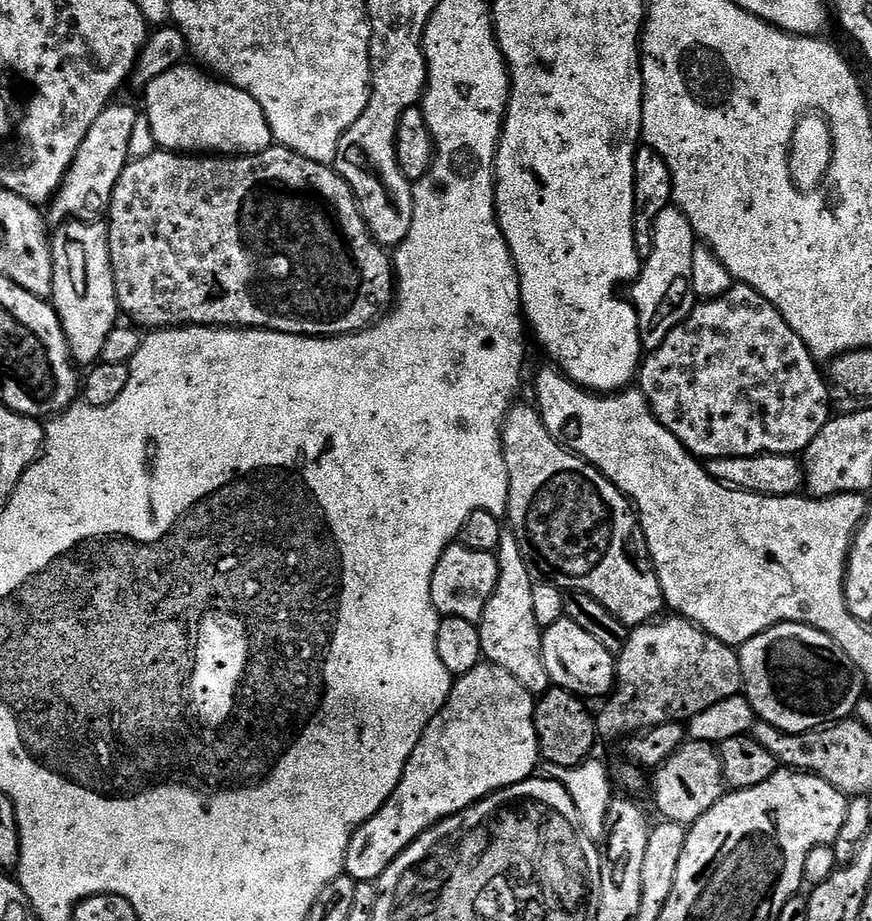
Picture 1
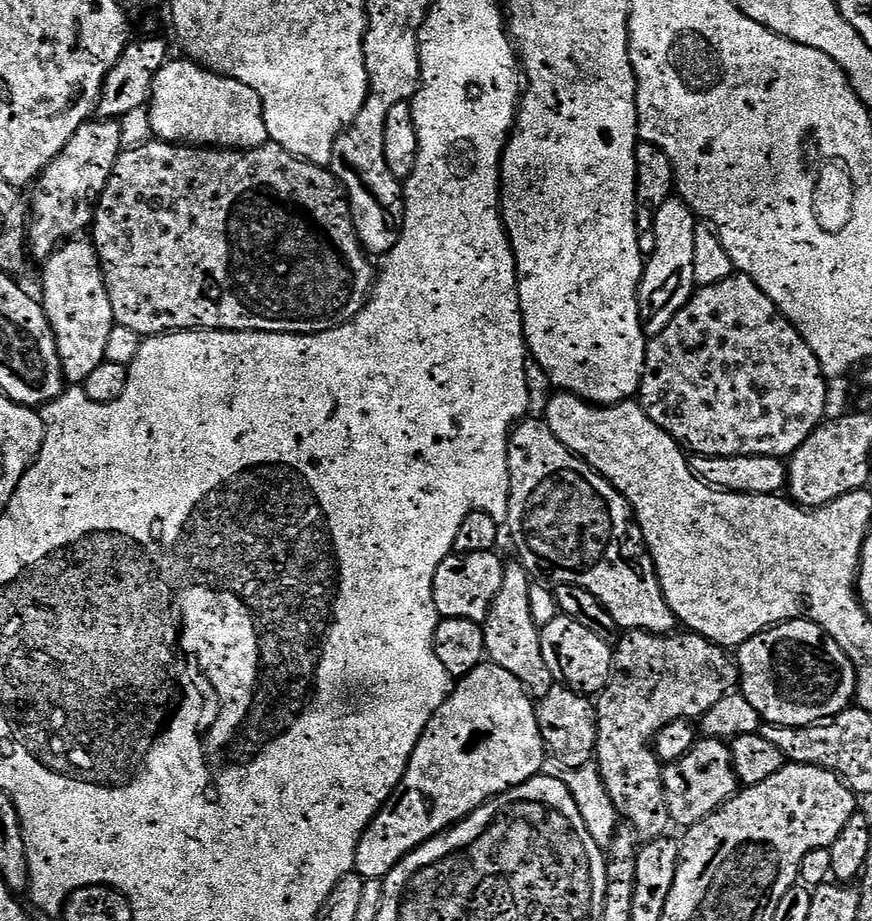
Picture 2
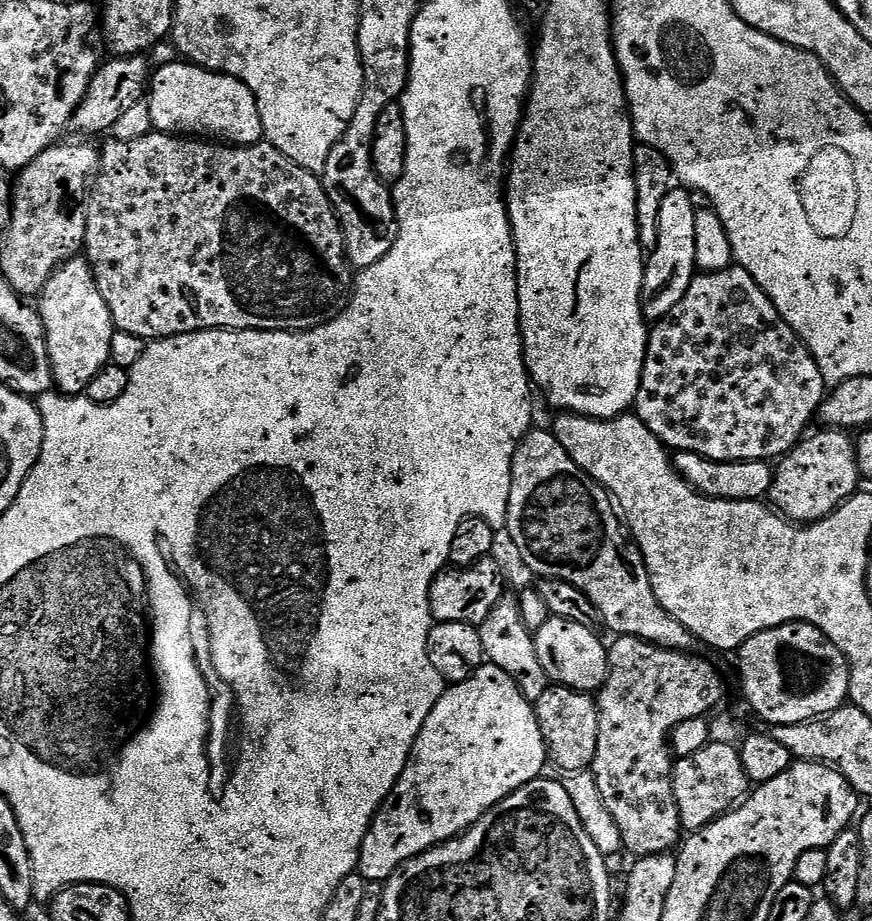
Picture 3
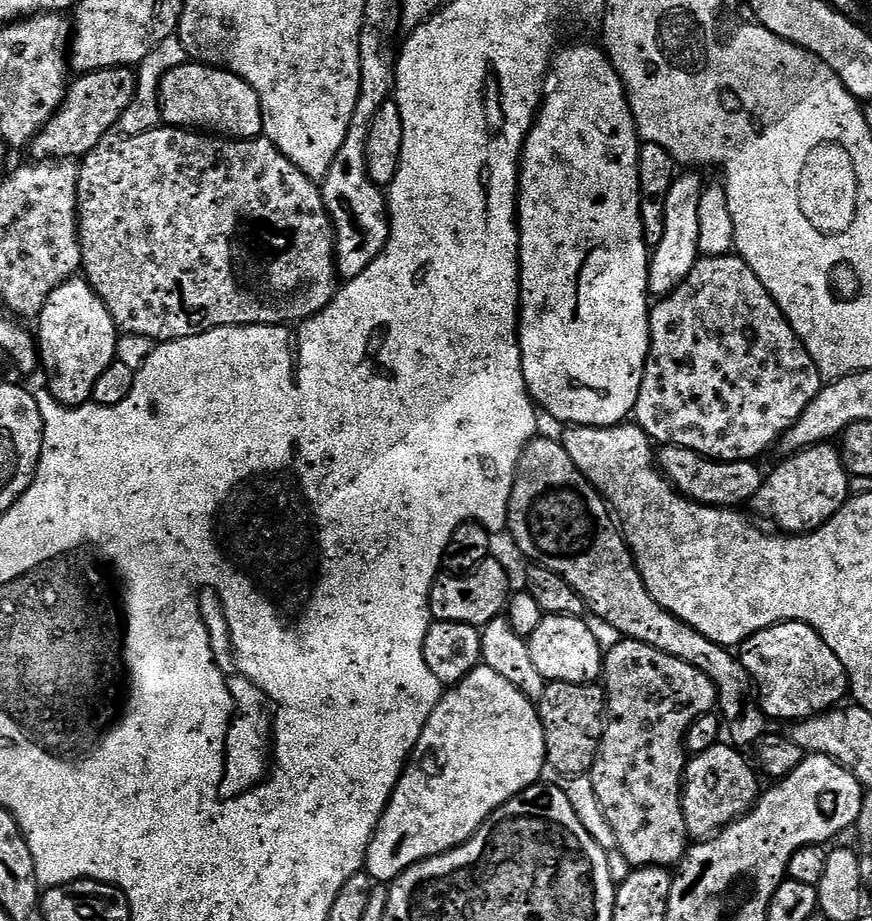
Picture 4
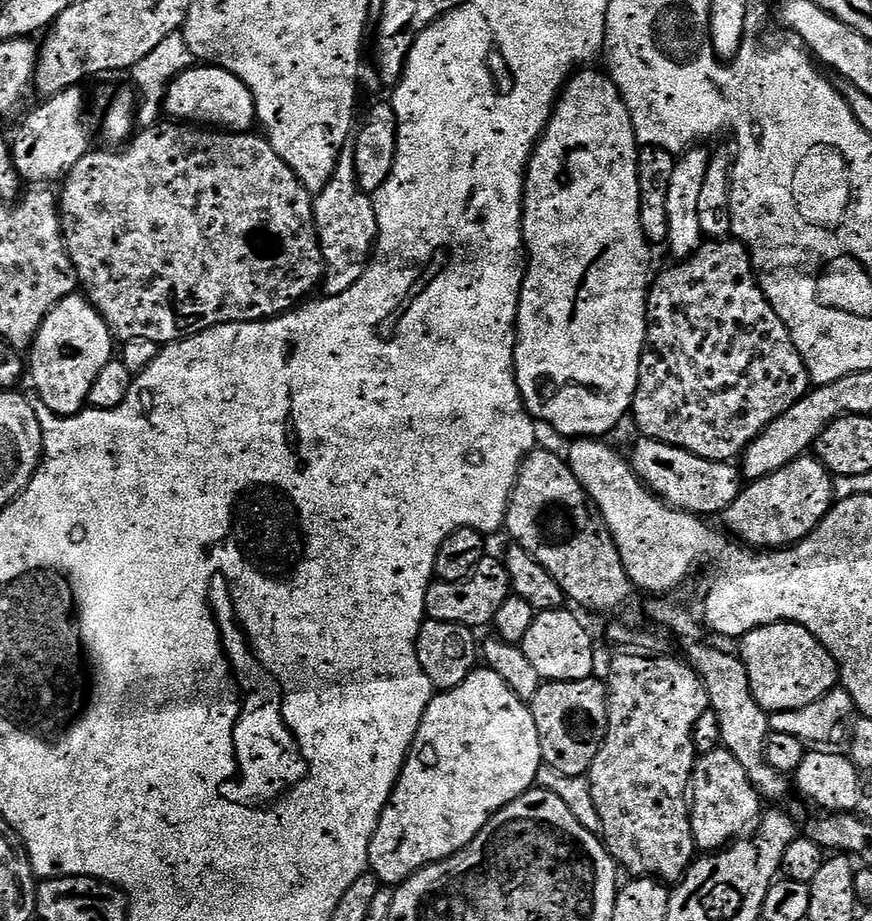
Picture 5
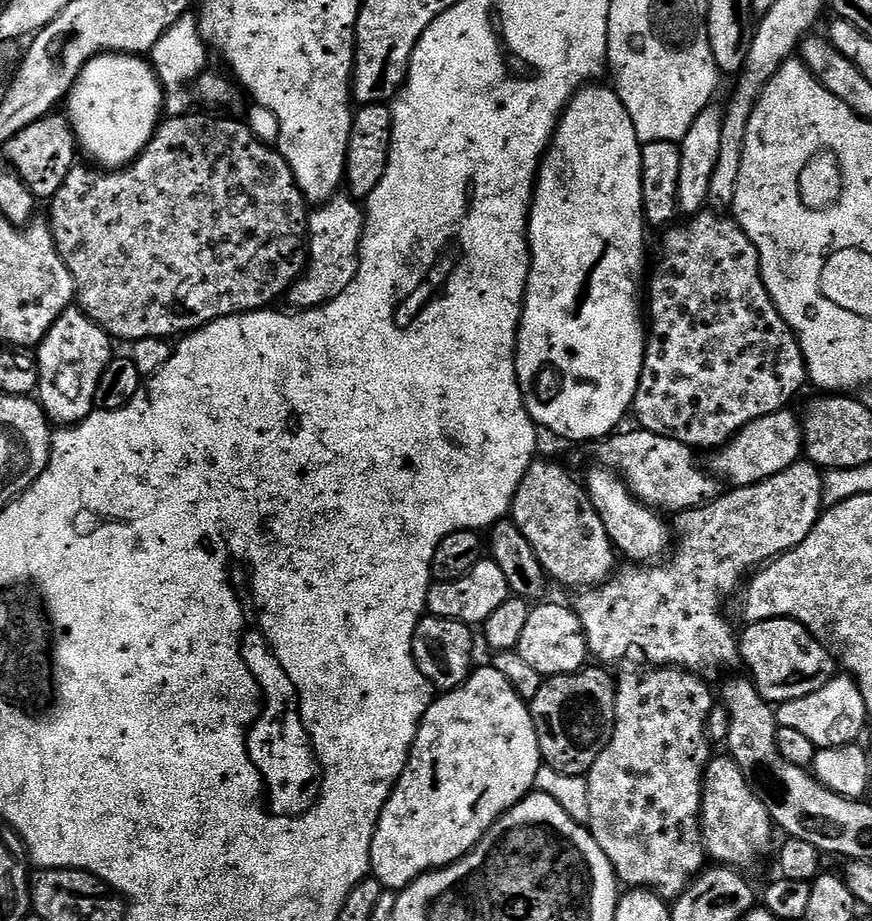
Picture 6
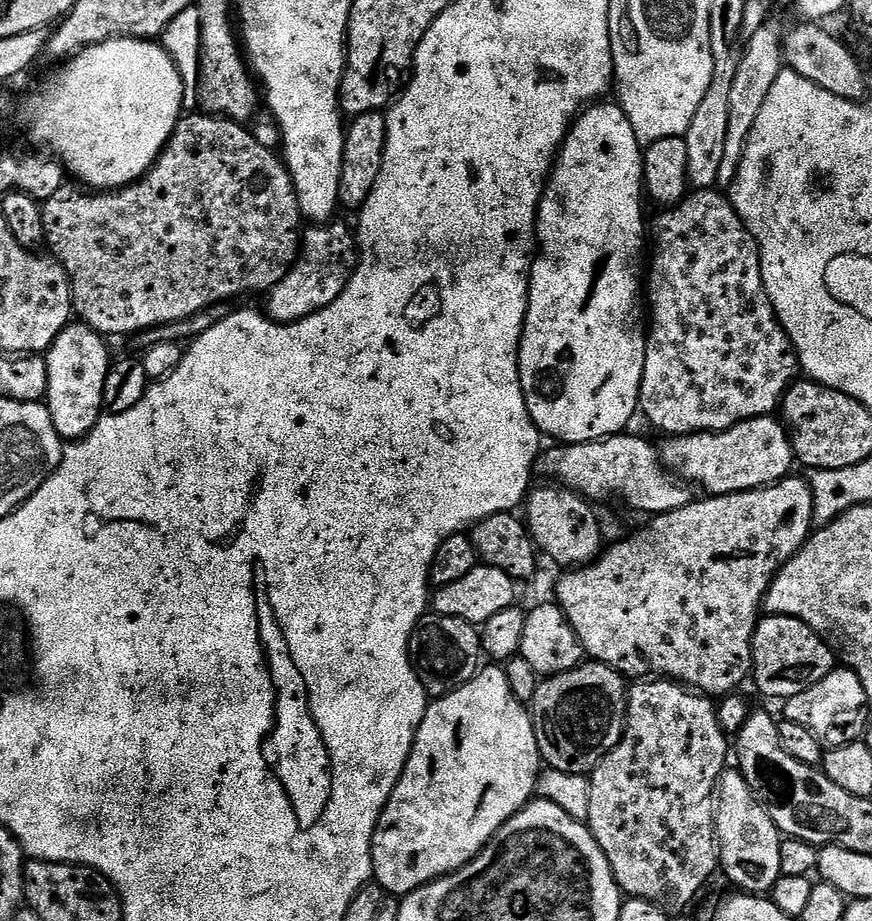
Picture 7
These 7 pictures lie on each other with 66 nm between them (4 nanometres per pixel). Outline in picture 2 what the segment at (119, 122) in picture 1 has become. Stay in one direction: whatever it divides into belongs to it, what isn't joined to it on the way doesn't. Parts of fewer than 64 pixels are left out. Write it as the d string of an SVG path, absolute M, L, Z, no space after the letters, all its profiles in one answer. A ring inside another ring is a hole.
M97 119L95 122L89 122L84 124L81 128L76 131L74 138L70 138L68 145L62 150L62 154L58 154L58 158L54 158L54 162L50 162L50 166L46 166L46 170L40 175L40 179L35 181L34 189L36 188L36 193L33 194L32 200L30 196L30 215L28 218L28 238L26 241L27 251L30 253L31 259L33 261L40 260L39 262L46 262L56 253L56 249L60 247L61 244L79 237L81 234L87 233L91 229L92 222L94 219L94 202L99 200L100 196L106 190L108 185L108 179L112 177L112 171L114 166L118 162L120 153L122 151L120 143L122 142L122 130L120 129L119 123L114 120L101 120Z

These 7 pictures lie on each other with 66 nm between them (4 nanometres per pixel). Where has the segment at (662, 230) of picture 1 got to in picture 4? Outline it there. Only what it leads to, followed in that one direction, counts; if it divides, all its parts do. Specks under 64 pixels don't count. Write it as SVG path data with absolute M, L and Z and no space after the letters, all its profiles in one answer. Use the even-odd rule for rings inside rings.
M681 171L670 186L670 194L666 194L666 231L662 234L662 242L658 242L648 262L648 290L653 297L668 296L696 265L700 256L698 202L702 198L702 190L705 186L705 181L700 181L698 173Z

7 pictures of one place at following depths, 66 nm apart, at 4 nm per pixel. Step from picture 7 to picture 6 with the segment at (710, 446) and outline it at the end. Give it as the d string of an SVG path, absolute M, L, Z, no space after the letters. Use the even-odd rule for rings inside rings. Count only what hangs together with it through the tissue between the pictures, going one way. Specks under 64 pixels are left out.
M785 410L747 424L713 455L716 457L713 458L712 464L710 463L710 468L721 481L729 480L729 485L745 488L774 474L782 474L782 470L801 459L803 451L804 428L801 417L799 420L792 410Z

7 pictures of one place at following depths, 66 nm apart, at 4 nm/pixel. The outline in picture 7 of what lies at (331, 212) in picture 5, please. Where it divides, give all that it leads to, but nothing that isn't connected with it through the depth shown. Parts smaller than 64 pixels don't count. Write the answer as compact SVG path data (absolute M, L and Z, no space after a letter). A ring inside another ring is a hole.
M344 224L312 226L303 233L302 247L296 262L271 292L267 293L266 315L275 324L293 324L334 302L346 290L348 279L356 271L358 240Z

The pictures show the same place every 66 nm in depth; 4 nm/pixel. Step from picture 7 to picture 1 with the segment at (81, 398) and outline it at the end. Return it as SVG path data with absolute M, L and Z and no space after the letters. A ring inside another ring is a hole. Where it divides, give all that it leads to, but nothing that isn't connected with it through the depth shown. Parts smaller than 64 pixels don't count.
M73 218L61 223L56 234L51 237L52 246L52 294L50 303L55 308L64 337L68 343L68 352L77 365L92 366L100 360L102 345L106 342L110 330L118 327L116 316L121 315L120 303L116 301L116 283L110 266L110 246L108 245L108 225L83 224L80 218Z

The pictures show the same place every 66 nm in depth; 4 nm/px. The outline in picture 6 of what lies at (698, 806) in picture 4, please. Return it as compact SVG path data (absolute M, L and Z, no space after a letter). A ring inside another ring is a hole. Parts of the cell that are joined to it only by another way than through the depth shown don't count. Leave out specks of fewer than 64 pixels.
M721 754L709 760L704 770L704 797L700 807L700 828L704 831L704 846L717 865L747 869L747 864L760 860L772 844L774 825L762 798L750 790L738 762Z

